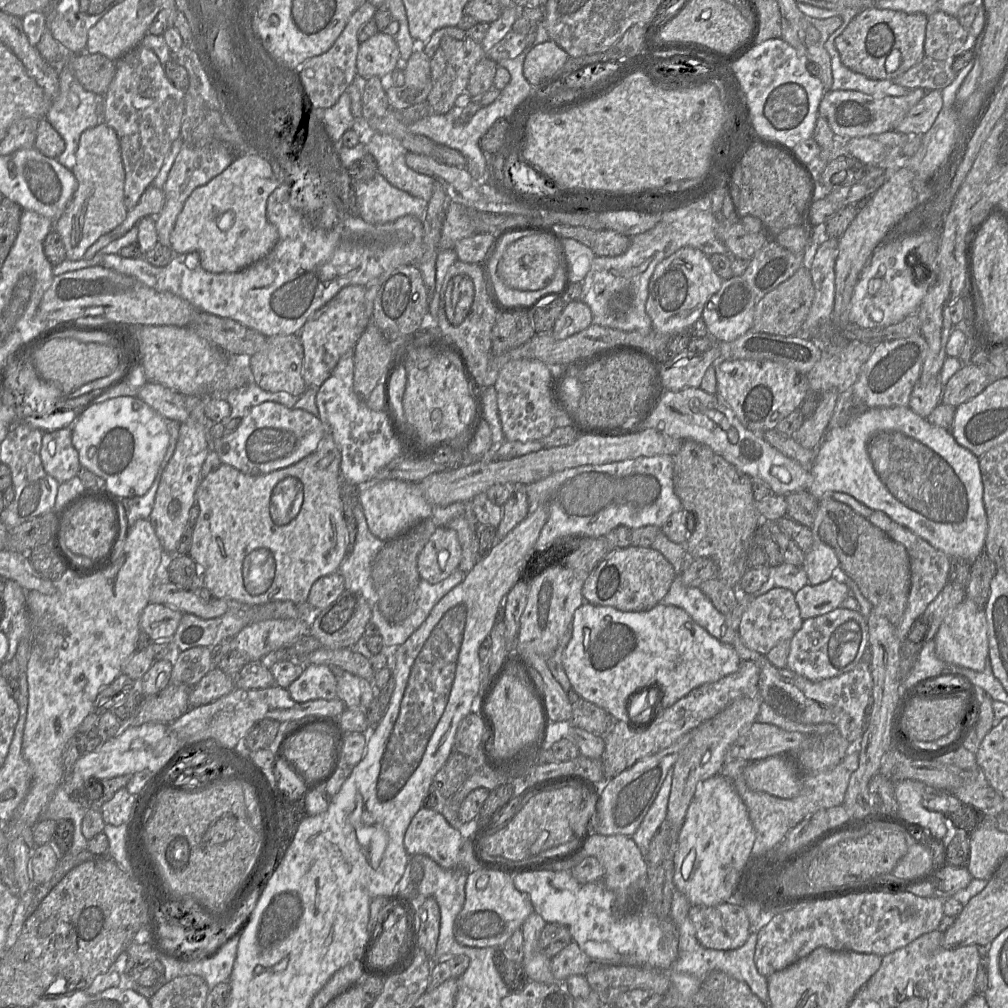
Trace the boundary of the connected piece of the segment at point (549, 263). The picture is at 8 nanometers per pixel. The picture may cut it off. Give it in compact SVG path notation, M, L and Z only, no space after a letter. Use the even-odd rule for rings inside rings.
M534 233L511 243L497 266L498 277L510 288L521 291L536 291L547 287L558 269L558 254L555 241L546 234Z

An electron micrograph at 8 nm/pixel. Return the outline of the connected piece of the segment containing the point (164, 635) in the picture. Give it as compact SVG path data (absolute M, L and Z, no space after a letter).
M148 603L140 617L140 631L145 631L153 641L170 641L183 613L163 604Z

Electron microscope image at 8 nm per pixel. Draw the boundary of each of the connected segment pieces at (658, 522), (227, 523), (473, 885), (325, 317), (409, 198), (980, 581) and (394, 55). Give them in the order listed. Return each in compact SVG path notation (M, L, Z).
M671 455L641 456L602 465L584 465L565 469L528 484L526 493L529 513L535 512L538 507L544 507L548 511L548 519L540 532L534 550L544 550L550 543L561 537L579 535L603 538L618 526L626 526L632 530L648 525L661 528L672 513L682 509L681 501L674 491L673 469Z
M327 431L314 452L286 468L262 475L249 475L223 463L217 470L201 479L195 495L195 504L199 506L200 512L193 529L192 544L188 555L202 570L203 586L211 592L214 598L226 599L233 604L247 606L257 606L273 601L307 603L312 585L319 578L339 570L348 555L348 528L340 495L340 464L341 452L331 433Z
M484 865L467 875L465 901L454 922L455 939L463 946L501 948L534 912L531 901L514 886L511 875L487 868Z
M349 285L313 312L297 333L303 346L302 375L307 387L320 387L343 355L352 350L370 318L365 312L366 287Z
M377 173L365 182L354 182L358 216L371 224L384 224L412 215L421 218L427 201L392 186Z
M985 552L977 557L971 563L970 577L965 587L966 597L985 608L990 595L990 584L996 571L997 566Z
M377 32L359 45L357 73L364 79L382 79L399 67L399 58L399 48L393 36Z

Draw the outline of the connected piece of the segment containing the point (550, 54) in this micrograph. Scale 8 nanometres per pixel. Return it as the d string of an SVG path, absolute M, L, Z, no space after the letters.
M551 39L535 45L524 59L524 77L538 89L563 67L568 58L569 55Z

